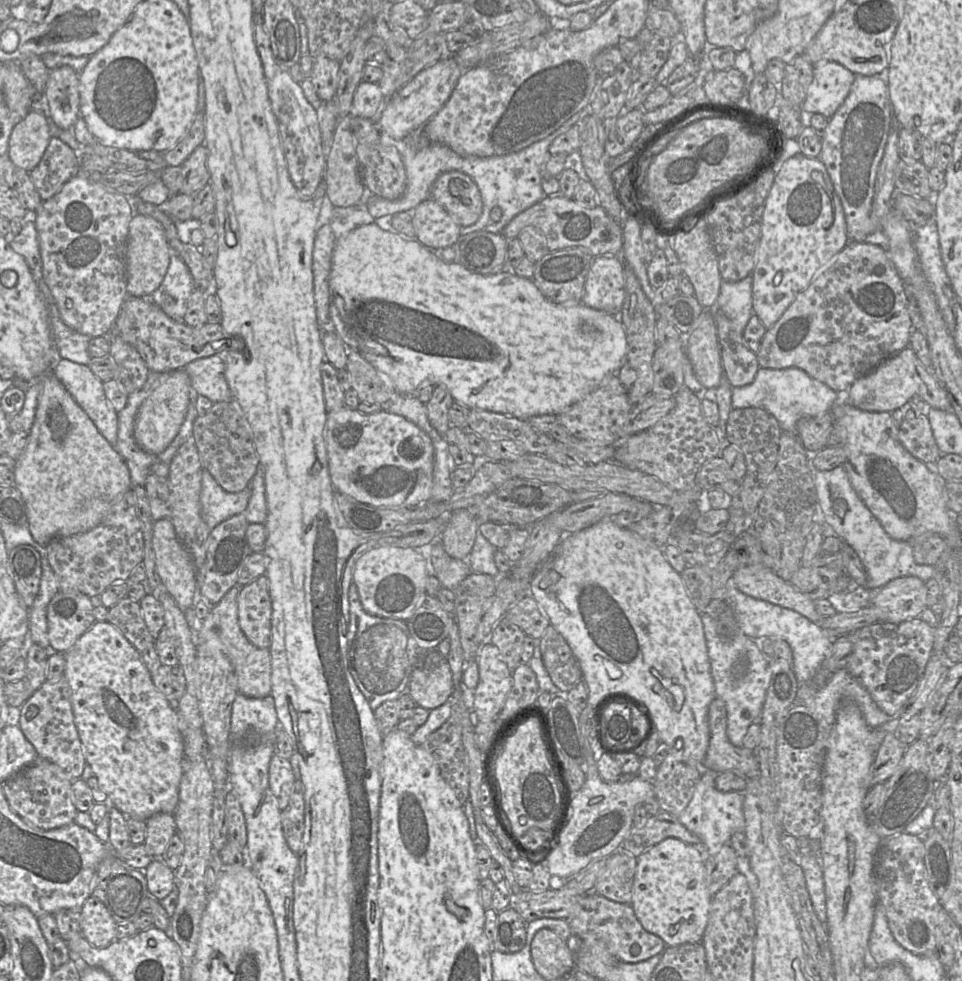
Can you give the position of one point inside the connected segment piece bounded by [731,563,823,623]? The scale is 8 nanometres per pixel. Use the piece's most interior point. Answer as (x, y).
(758, 581)

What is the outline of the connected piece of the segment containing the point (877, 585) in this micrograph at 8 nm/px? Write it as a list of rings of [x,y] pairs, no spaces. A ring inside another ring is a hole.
[[[812,464],[819,513],[827,528],[851,546],[859,556],[867,574],[866,587],[876,592],[890,581],[906,576],[918,577],[924,582],[933,578],[934,566],[915,562],[910,541],[891,538],[878,519],[867,508],[853,489],[843,465],[832,470],[816,470]]]

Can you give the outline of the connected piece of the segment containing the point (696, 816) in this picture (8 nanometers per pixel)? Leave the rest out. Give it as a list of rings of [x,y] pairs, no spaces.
[[[702,770],[690,802],[678,816],[680,823],[700,839],[708,855],[718,853],[723,845],[730,842],[730,838],[735,832],[745,829],[744,795],[741,792],[721,792],[717,790],[715,779],[718,774],[713,770]]]

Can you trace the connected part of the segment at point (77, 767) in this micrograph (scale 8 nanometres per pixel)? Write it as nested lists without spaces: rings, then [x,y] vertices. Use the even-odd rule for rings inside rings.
[[[64,675],[55,683],[45,681],[26,700],[19,711],[18,726],[39,757],[59,766],[69,780],[80,779],[86,759],[74,722],[70,685]]]

